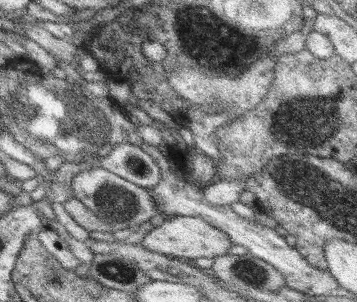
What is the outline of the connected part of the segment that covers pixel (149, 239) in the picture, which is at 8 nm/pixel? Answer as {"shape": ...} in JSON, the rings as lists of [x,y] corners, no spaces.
{"shape":[[[174,216],[164,219],[160,225],[154,226],[152,230],[148,231],[142,238],[140,245],[148,251],[169,258],[196,259],[198,257],[215,258],[222,256],[227,253],[233,243],[223,231],[206,223],[203,219],[192,216]]]}

